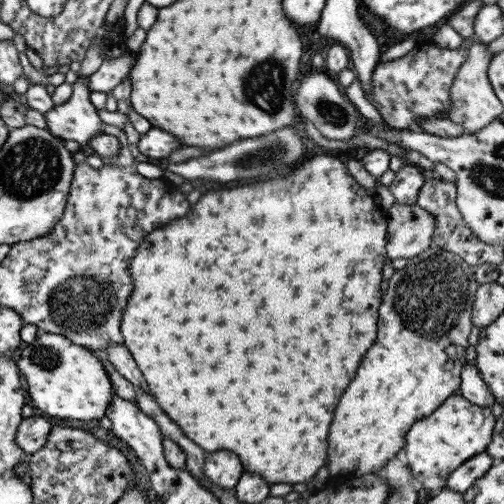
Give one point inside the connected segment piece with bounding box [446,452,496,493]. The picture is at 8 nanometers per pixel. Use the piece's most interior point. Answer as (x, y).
(460, 480)

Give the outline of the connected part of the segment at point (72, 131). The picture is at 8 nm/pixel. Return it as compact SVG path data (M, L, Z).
M79 75L72 96L45 114L46 129L59 139L72 140L86 149L90 140L104 133L104 122L90 102L90 93L89 78Z

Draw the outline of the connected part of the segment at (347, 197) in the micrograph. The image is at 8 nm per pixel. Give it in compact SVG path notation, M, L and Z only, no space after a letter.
M310 154L298 168L294 168L294 172L290 172L290 176L276 176L252 186L208 192L191 206L184 221L170 221L166 226L147 234L128 268L134 292L128 300L128 310L122 316L120 330L128 350L132 352L132 358L148 382L147 387L152 388L149 392L152 392L153 400L200 448L208 452L232 450L240 456L246 472L260 474L270 484L308 484L308 480L326 462L328 428L334 418L336 404L350 380L356 376L362 356L376 338L378 306L382 302L382 266L387 258L387 224L386 213L374 203L374 190L360 186L344 162L330 156Z

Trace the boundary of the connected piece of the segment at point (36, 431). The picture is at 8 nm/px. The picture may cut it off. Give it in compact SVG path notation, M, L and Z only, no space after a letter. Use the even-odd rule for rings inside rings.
M32 415L24 418L17 429L16 444L29 456L46 444L51 426L46 418Z

